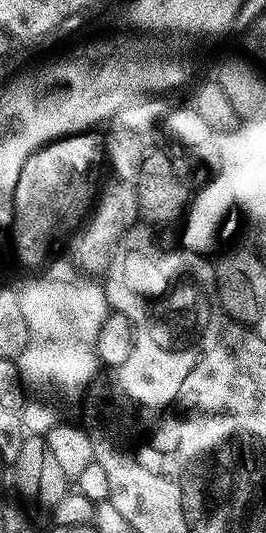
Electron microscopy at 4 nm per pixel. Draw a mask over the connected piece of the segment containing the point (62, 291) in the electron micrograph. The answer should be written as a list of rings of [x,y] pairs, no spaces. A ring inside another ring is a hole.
[[[39,277],[18,286],[27,342],[19,353],[17,364],[24,386],[34,396],[36,393],[39,397],[52,397],[63,405],[82,402],[89,386],[96,380],[95,372],[100,372],[95,348],[109,306],[102,284],[95,279],[87,280],[91,281],[54,281],[51,277]]]

